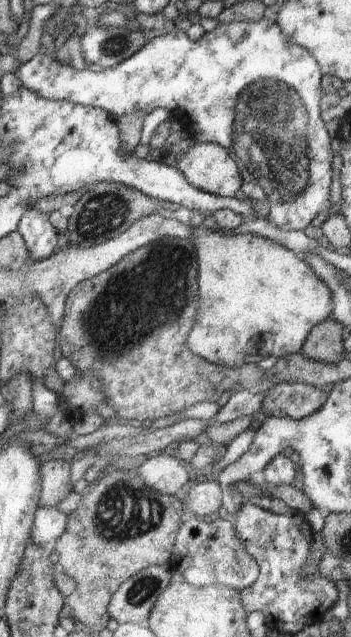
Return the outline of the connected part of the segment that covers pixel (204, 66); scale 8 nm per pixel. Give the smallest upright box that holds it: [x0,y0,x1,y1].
[16,17,334,230]

